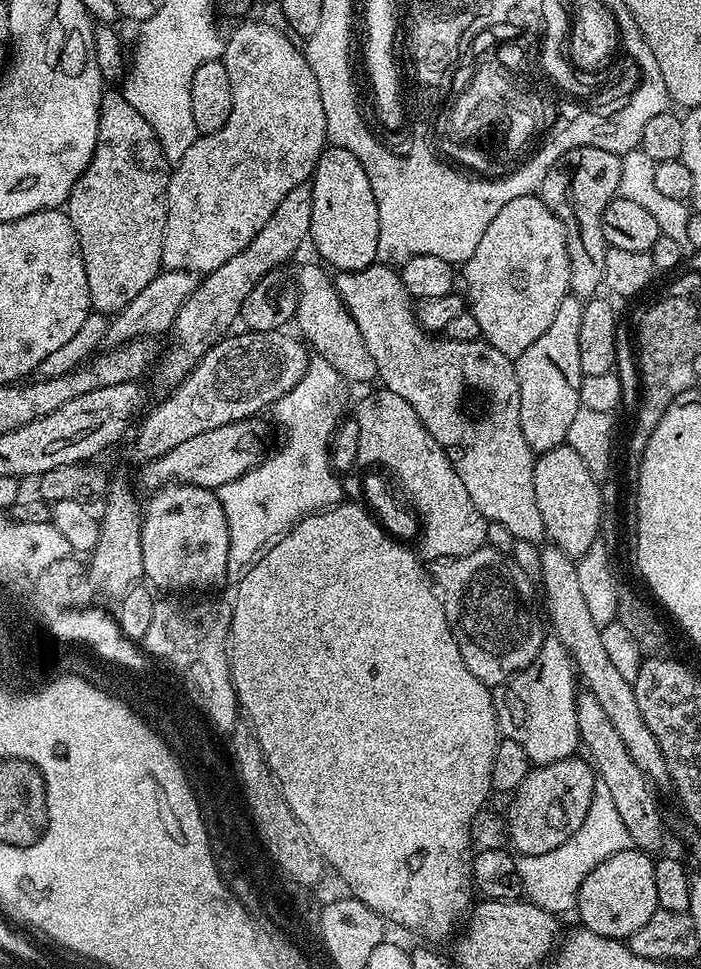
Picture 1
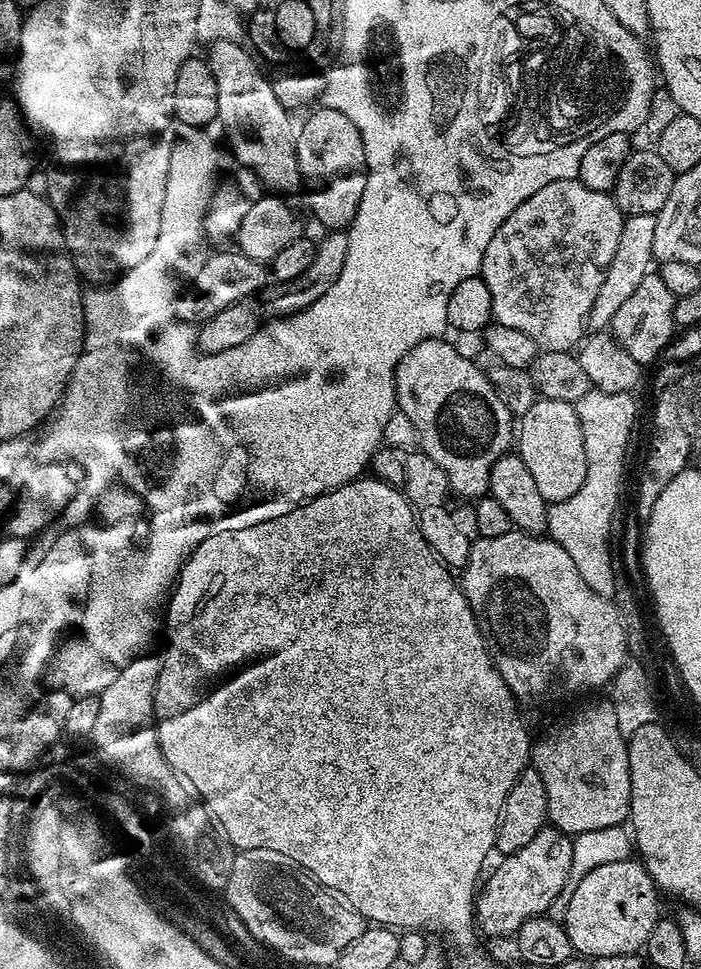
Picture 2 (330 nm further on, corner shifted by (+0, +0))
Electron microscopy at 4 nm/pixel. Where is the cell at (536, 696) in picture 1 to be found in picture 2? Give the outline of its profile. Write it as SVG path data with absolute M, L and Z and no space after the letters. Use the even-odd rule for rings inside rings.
M611 702L592 704L584 708L565 728L557 730L553 736L540 740L530 748L531 767L538 770L542 783L546 785L548 819L551 827L574 837L586 834L586 830L606 830L606 826L623 825L629 819L632 807L630 794L630 762L628 761L628 741L619 732L618 714Z

